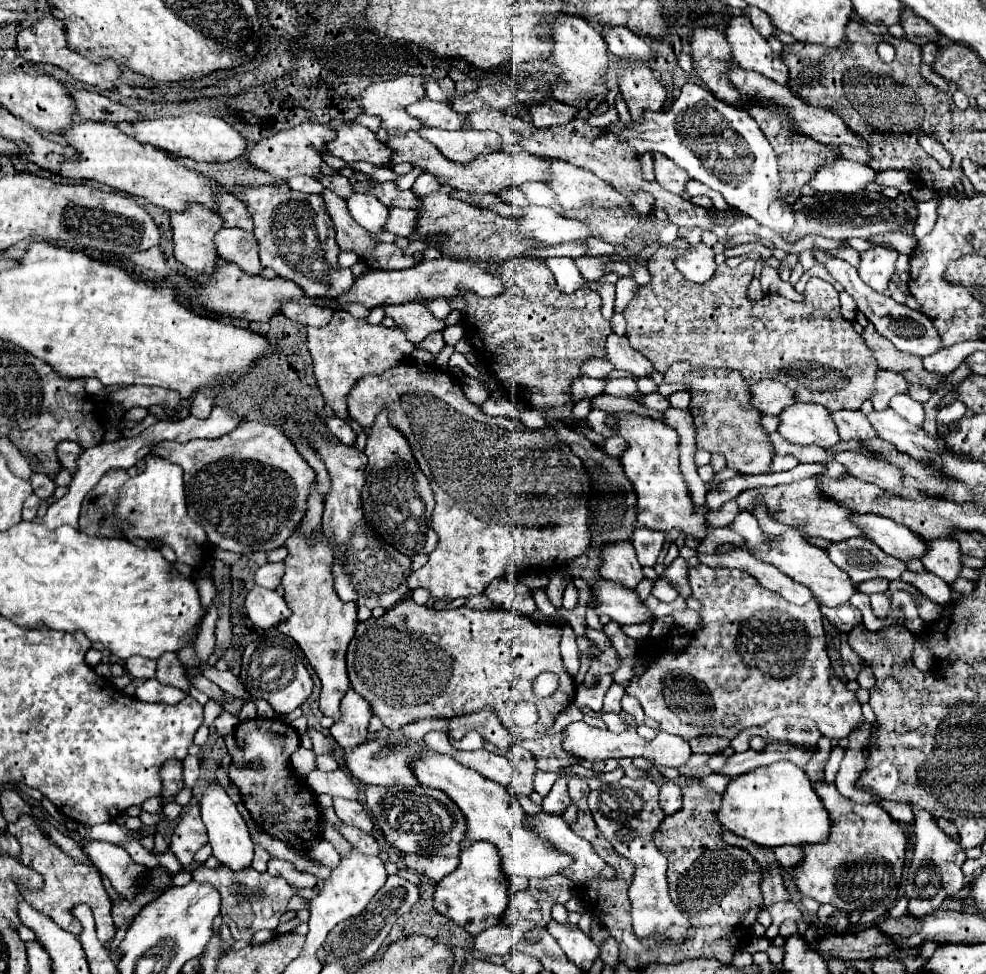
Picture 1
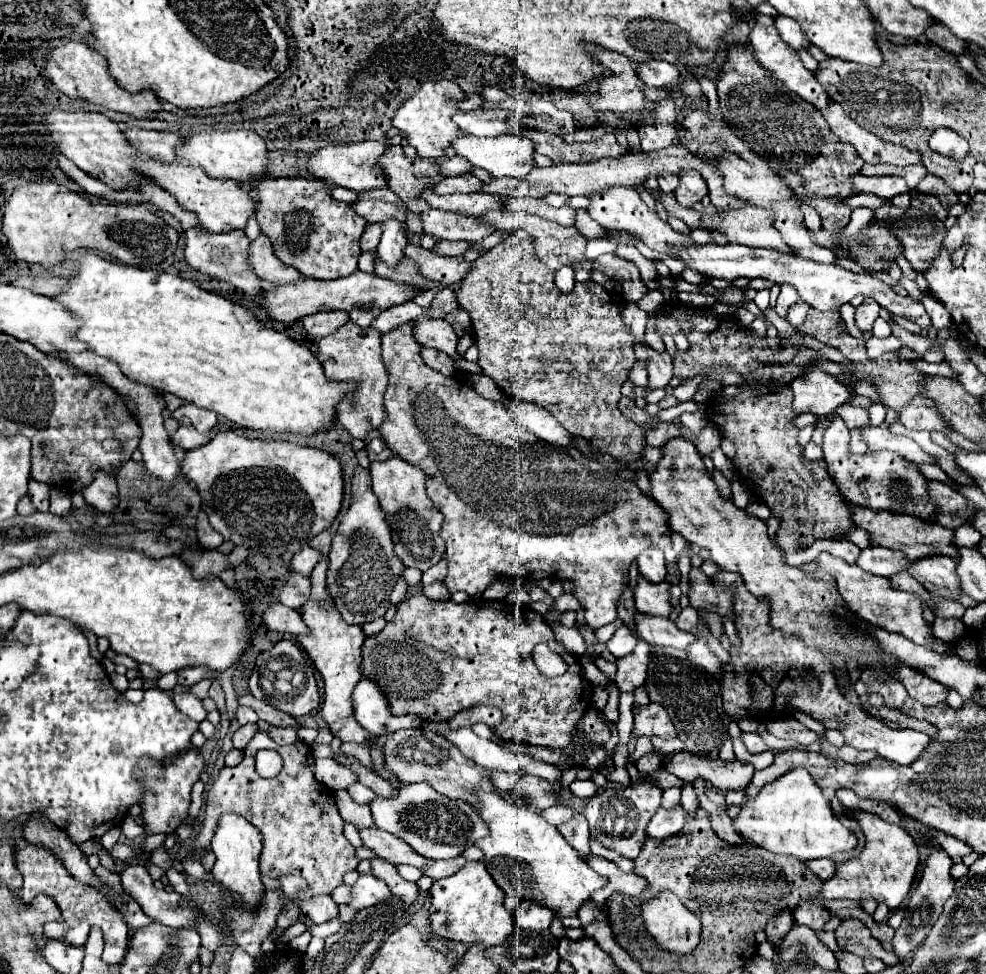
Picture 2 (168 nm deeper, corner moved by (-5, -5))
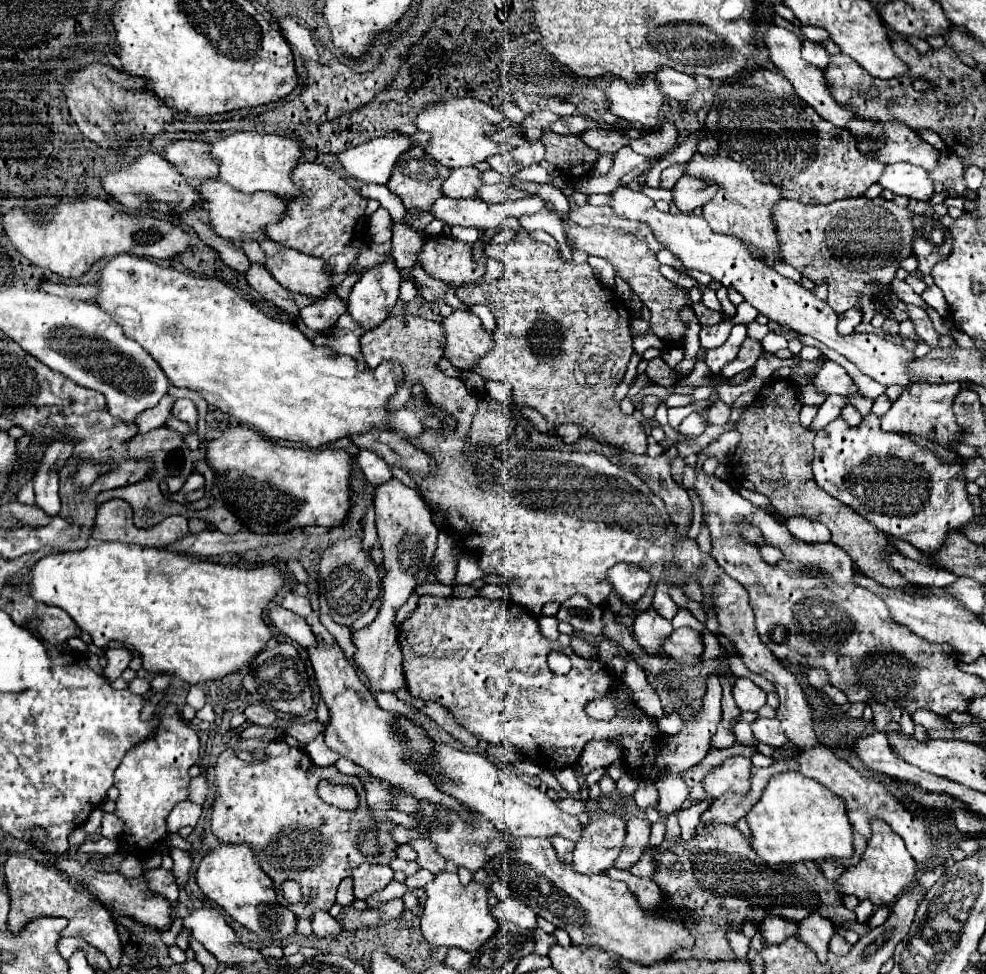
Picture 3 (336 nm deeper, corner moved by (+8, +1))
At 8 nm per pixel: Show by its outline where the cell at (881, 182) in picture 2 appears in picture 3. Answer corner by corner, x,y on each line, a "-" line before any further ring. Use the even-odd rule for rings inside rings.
906,162
888,164
880,178
880,186
914,200
928,200
934,194
934,182
926,176
926,170

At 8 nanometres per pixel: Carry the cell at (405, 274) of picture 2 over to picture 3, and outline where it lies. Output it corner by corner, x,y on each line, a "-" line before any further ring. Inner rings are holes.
414,264
412,268
402,268
400,272
402,272
402,278
404,278
404,280
412,280
412,282
416,284
418,294
420,294
424,300
428,300
428,302
440,300
442,294
444,294
444,290
448,288
444,282
438,282
438,280
430,278
418,264

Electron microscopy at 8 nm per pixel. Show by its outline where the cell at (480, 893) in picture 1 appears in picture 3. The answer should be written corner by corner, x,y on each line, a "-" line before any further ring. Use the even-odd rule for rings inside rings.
444,870
430,884
424,886
424,892
426,892
426,898
422,902
422,912
424,914
422,914
422,920
420,920
420,928
422,928
424,938
430,944
434,944
434,946
448,946
448,948
456,946
456,948
462,948
462,950
478,950
498,930
498,922
492,916
490,906
488,906
488,888
482,886
480,882
472,880
468,886
462,886
456,872

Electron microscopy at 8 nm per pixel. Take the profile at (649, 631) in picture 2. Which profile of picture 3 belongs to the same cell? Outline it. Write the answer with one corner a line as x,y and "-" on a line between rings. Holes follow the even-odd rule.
678,628
670,636
666,636
662,650
668,656
678,658
684,664
696,664
696,658
704,652
704,644
700,634
692,628

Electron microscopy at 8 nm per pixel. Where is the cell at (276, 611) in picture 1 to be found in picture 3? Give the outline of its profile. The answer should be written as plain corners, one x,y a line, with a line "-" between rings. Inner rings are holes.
274,606
270,612
268,612
272,624
282,632
286,634
288,638
292,638
296,644
300,644
302,648
308,648
308,646
314,646
316,642
316,636
312,634
310,626
306,624
304,618
300,618
298,614
282,608
282,606

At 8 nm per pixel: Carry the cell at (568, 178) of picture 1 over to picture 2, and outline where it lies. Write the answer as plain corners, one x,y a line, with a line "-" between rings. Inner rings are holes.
609,188
605,192
589,196
589,200
591,200
591,206
587,208
587,212
595,222
599,222
601,226
605,226
609,230
627,230
627,232
631,232
641,242
645,242
651,250
657,250
661,254
667,254
667,256
675,258
675,256
679,256
679,252
677,252
679,248
687,248
687,246
695,244
689,234
675,232
665,220
661,220
659,214
655,210
651,210
639,198
639,192
633,190
633,188

